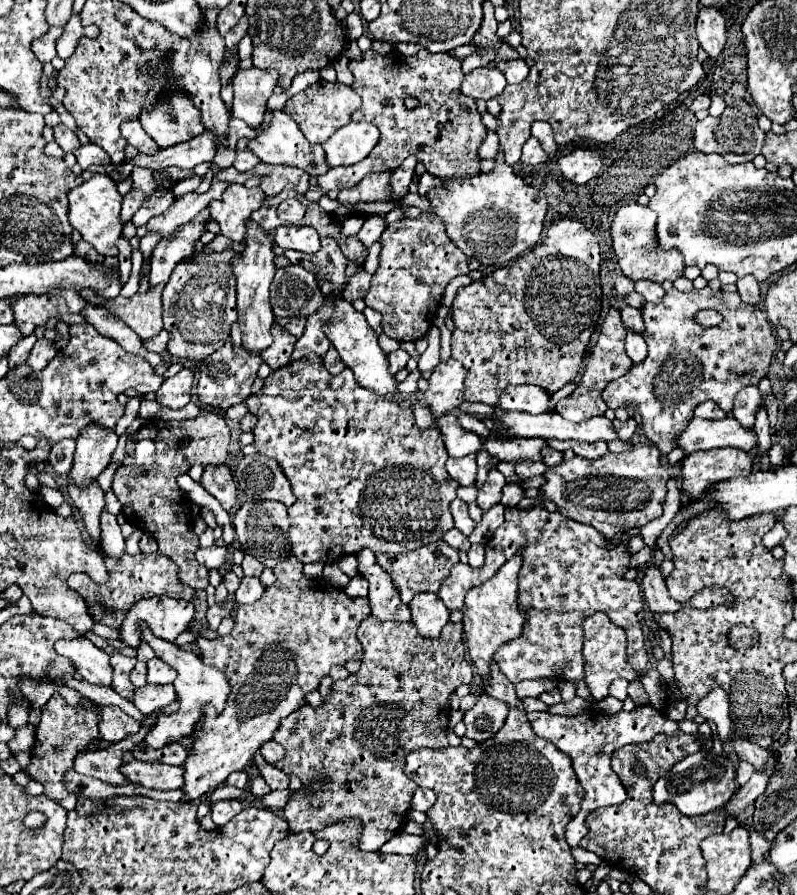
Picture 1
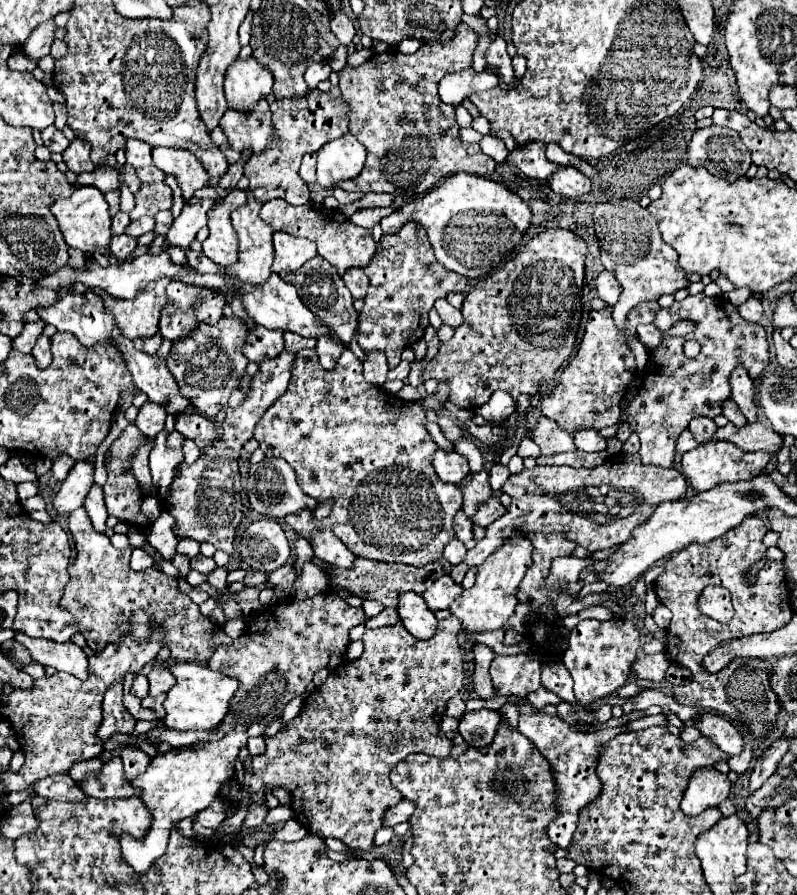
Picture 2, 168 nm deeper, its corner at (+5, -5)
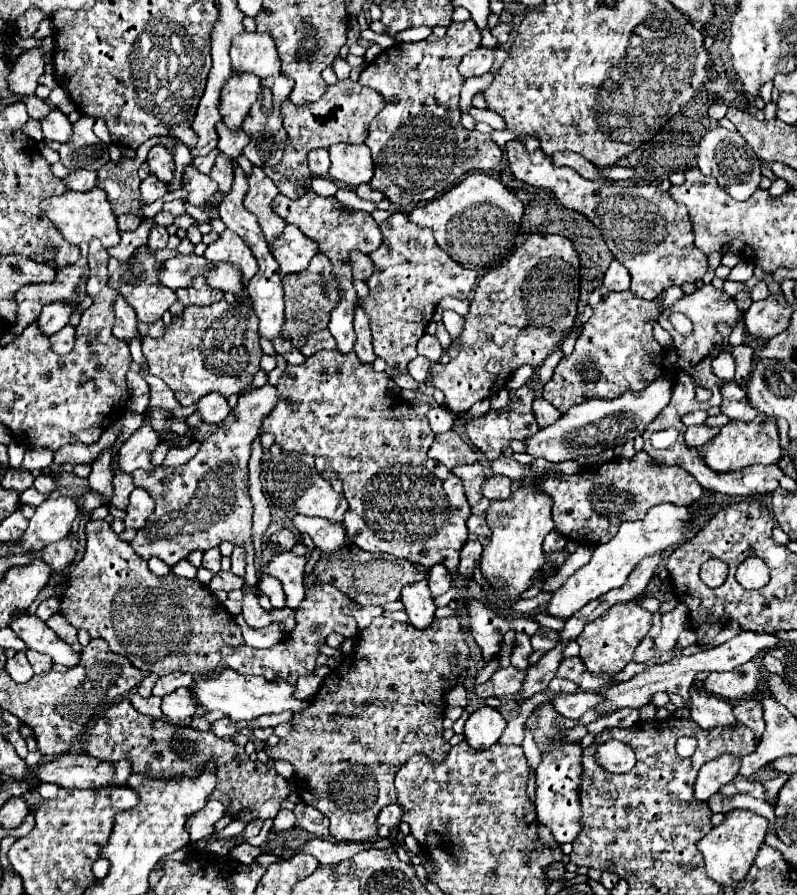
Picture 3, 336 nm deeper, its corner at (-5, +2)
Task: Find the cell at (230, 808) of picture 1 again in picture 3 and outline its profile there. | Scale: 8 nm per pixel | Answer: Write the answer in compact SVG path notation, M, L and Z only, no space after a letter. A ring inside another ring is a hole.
M210 800L202 810L198 810L192 816L188 816L190 820L186 820L186 828L190 830L192 844L196 844L200 838L210 836L214 832L216 820L222 818L220 812L224 812L224 806L218 800Z

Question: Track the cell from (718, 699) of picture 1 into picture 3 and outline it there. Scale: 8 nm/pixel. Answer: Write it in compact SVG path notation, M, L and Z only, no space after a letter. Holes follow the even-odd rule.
M576 692L570 696L554 696L552 706L556 708L556 712L564 718L570 720L578 720L586 710L594 708L594 704L600 702L600 694L596 692Z

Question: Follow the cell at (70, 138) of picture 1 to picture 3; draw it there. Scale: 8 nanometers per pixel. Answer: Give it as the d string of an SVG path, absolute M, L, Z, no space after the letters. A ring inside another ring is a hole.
M52 110L52 114L40 120L40 126L42 126L44 138L50 138L54 142L66 142L70 138L72 124L60 110Z

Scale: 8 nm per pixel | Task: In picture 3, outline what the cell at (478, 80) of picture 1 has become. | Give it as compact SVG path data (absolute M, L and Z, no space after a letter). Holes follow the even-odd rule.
M478 48L478 50L472 50L470 54L466 54L462 58L462 64L460 64L460 74L464 78L472 78L472 76L482 76L490 70L494 62L494 50L492 48Z

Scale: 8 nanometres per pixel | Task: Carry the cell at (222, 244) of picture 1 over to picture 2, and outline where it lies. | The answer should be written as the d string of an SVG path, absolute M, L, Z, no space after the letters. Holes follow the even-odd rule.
M160 277L152 281L146 289L142 289L132 301L116 301L112 307L112 315L116 317L116 325L124 337L152 337L158 333L160 311L166 305L166 285L168 277Z

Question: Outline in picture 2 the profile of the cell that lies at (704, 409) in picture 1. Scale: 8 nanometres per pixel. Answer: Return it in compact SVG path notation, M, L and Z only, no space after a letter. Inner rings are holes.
M694 417L690 421L688 429L692 431L692 435L694 435L696 441L704 443L704 437L712 437L712 433L716 431L716 423L712 419L708 419L708 417Z

